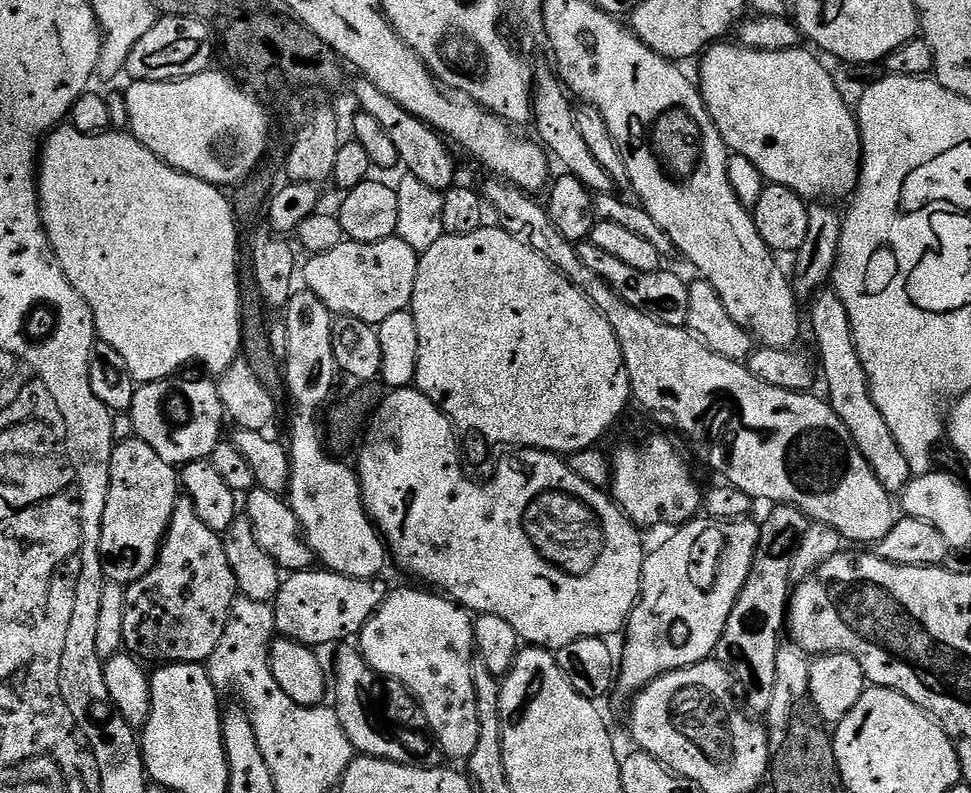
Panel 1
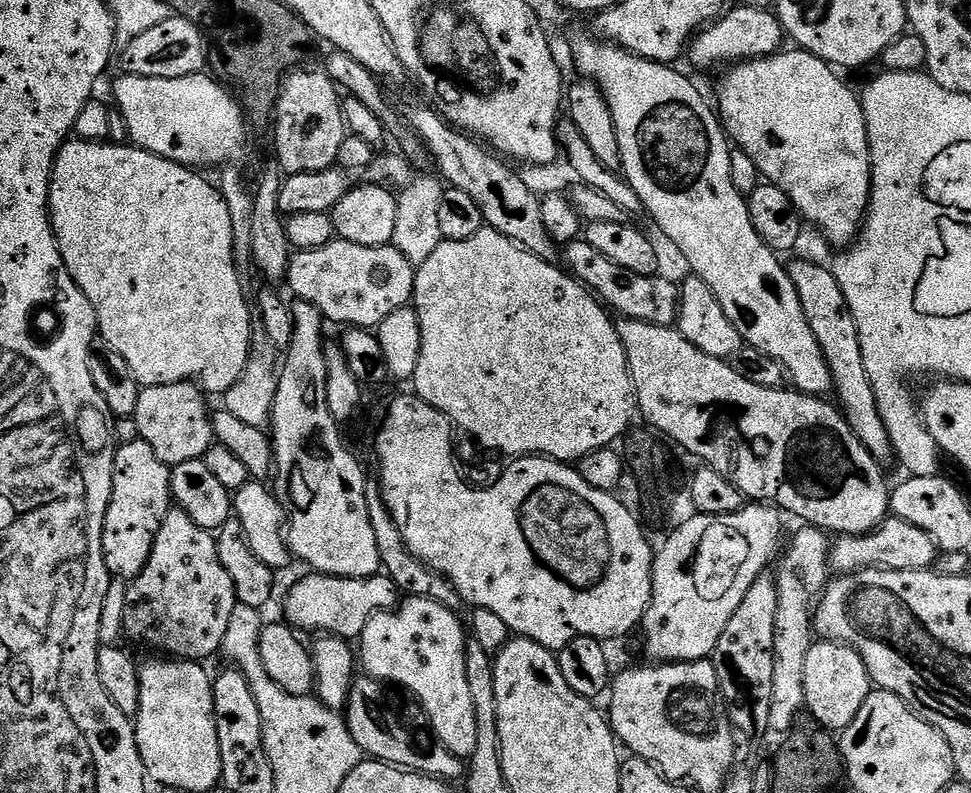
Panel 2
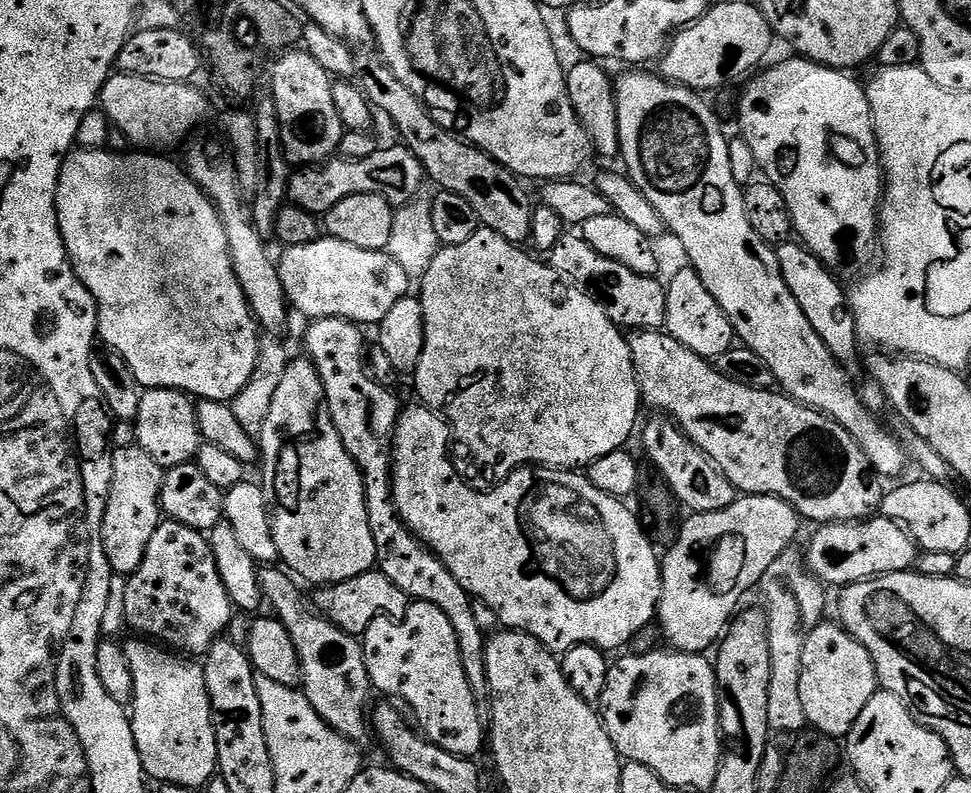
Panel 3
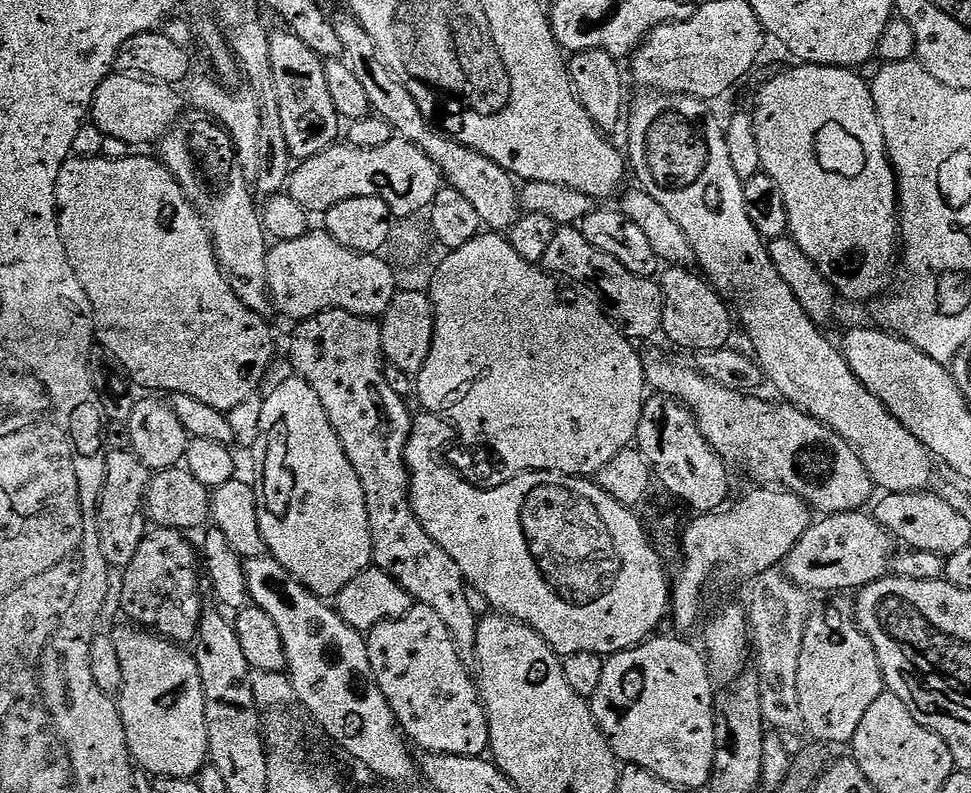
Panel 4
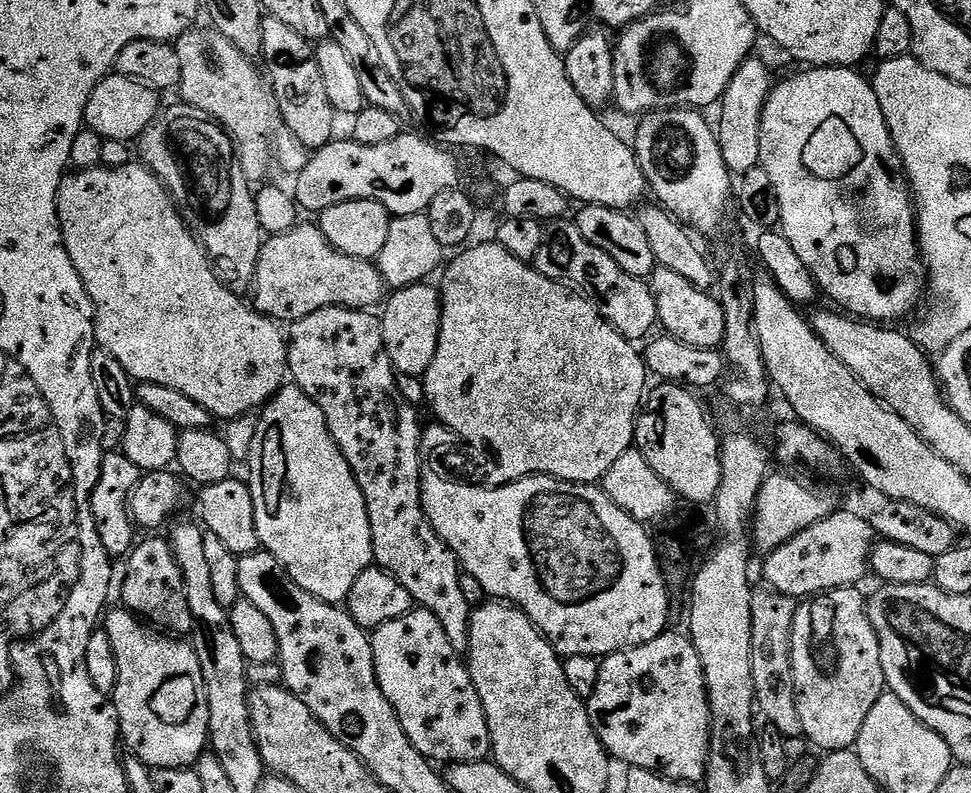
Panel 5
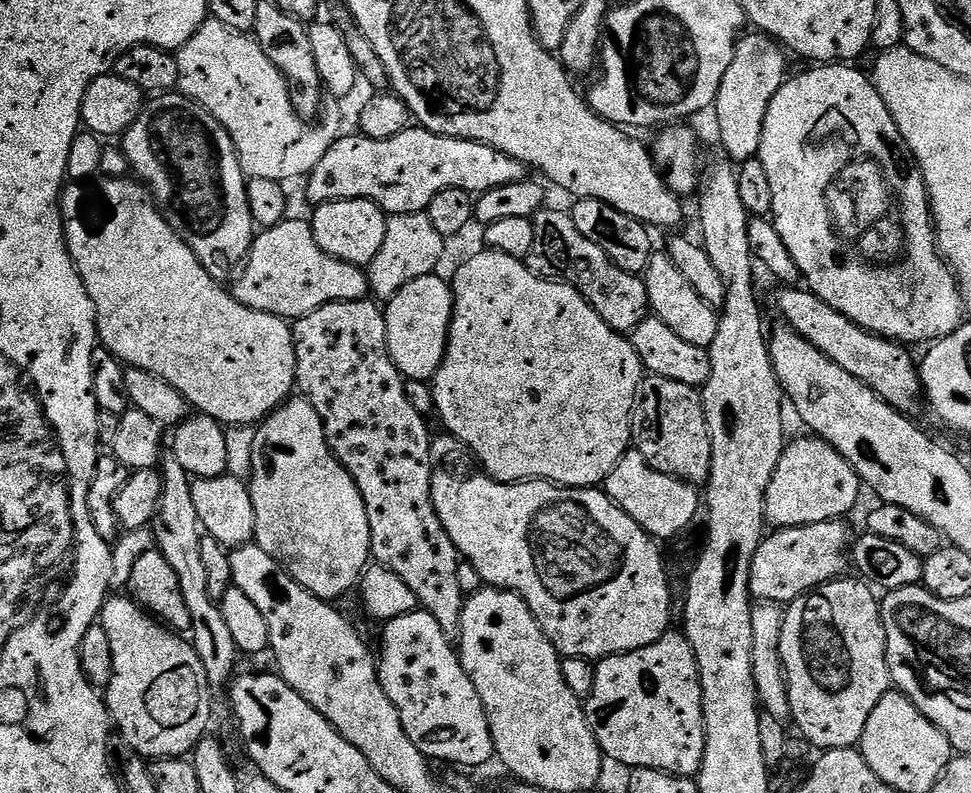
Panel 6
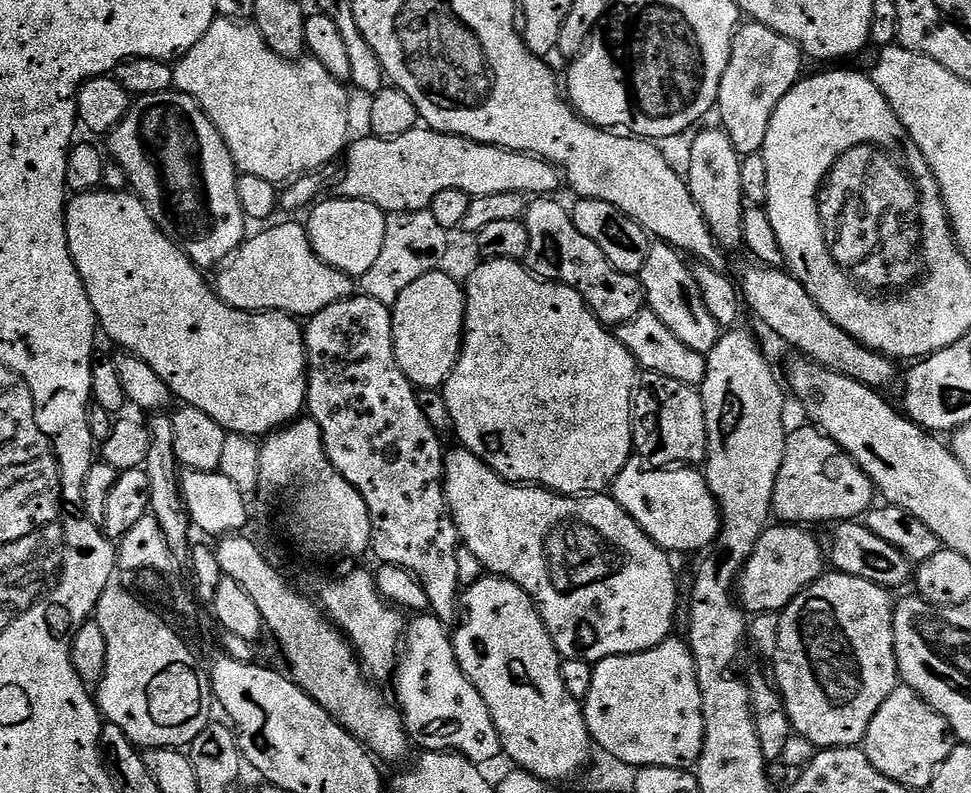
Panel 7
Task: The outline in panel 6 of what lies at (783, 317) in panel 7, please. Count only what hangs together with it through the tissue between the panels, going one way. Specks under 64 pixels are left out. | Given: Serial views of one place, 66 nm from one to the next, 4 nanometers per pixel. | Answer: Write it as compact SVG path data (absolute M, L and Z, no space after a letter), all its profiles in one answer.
M784 286L776 296L776 308L784 315L783 323L793 328L806 342L810 342L826 358L838 362L846 374L854 374L858 382L862 382L874 394L896 409L897 412L913 414L922 408L922 389L920 387L920 369L917 361L907 347L897 344L895 340L887 340L885 336L876 336L865 328L859 328L846 314L838 314L834 306L826 306L822 298L800 286Z

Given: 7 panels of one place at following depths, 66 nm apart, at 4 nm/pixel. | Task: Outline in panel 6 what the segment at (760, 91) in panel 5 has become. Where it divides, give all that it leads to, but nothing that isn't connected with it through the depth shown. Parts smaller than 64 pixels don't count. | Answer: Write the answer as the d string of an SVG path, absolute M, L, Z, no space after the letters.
M745 35L737 43L730 70L726 70L726 78L722 78L720 93L716 96L714 105L716 120L720 123L720 144L729 156L725 157L732 162L759 157L766 110L789 75L788 64L784 61L785 49L771 36L755 35Z

